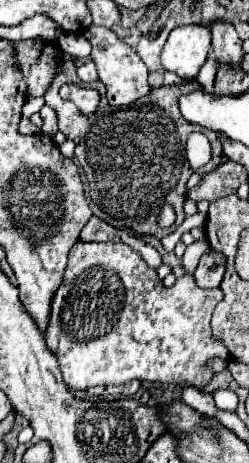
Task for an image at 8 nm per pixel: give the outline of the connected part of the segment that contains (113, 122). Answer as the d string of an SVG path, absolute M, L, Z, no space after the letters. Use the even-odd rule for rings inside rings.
M63 53L62 71L54 79L54 85L44 93L44 101L56 111L60 131L76 143L76 159L86 173L92 201L106 213L114 217L118 215L118 219L136 233L154 235L158 239L172 233L186 217L182 205L186 195L186 183L192 175L186 159L186 137L188 133L196 131L196 125L188 123L182 117L178 99L182 95L202 89L202 85L198 81L190 81L184 85L162 85L152 89L144 99L138 99L136 103L112 107L104 97L101 99L101 92L106 92L106 88L98 80L89 86L100 93L100 107L94 115L86 117L76 109L72 101L64 101L58 95L58 89L65 83L76 83L75 65L68 53ZM122 167L136 169L126 171ZM160 203L172 203L176 209L176 223L168 229L156 225Z

